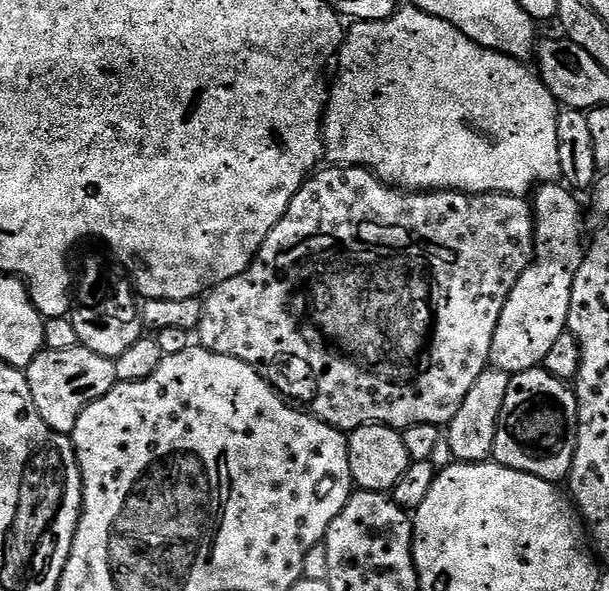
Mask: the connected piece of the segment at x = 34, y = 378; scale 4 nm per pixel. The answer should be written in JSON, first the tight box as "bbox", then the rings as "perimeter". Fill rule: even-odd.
{"bbox":[27,345,118,436],"perimeter":[[[80,345],[75,349],[66,349],[64,353],[41,351],[35,361],[31,361],[27,378],[39,417],[43,417],[43,421],[47,421],[47,425],[60,435],[68,436],[73,434],[79,413],[83,413],[91,401],[99,401],[99,397],[106,395],[118,382],[114,360]]]}

